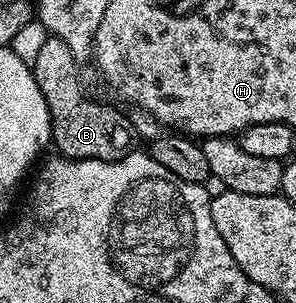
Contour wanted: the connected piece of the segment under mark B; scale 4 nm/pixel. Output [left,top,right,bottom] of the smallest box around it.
[31,35,137,160]

